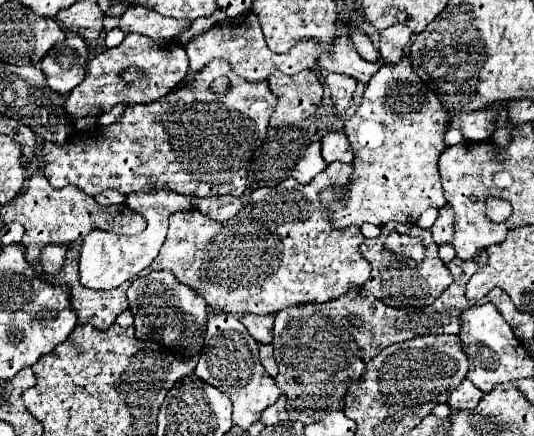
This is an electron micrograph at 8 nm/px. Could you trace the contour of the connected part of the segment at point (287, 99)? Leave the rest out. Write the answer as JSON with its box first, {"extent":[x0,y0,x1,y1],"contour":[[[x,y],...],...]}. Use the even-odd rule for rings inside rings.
{"extent":[269,71,323,127],"contour":[[[275,71],[269,77],[269,87],[279,103],[271,115],[271,127],[287,127],[313,115],[323,97],[323,85],[313,71],[285,75]]]}

